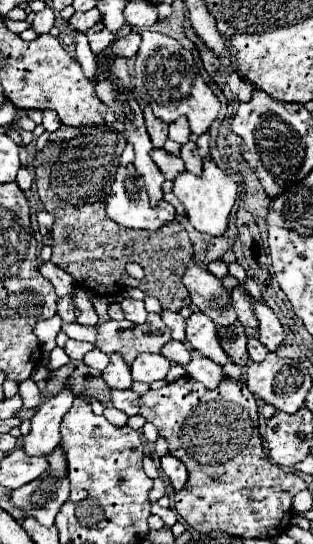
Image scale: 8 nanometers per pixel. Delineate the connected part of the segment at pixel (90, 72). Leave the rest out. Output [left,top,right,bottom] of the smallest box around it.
[75,32,97,82]

